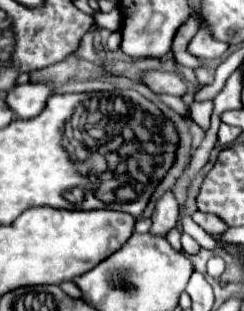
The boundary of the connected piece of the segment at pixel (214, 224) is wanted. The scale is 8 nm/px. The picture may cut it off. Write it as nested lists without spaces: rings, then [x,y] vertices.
[[[197,210],[195,214],[193,214],[193,220],[205,230],[205,232],[209,232],[209,234],[223,234],[223,230],[227,228],[225,226],[225,222],[221,222],[221,218],[217,218],[217,214],[203,214],[201,210]]]

